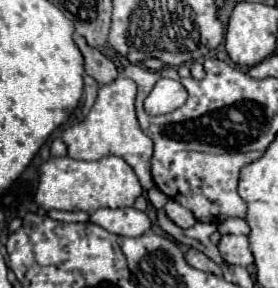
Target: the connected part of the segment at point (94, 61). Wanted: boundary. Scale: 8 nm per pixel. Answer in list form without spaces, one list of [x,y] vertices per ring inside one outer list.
[[[78,33],[74,35],[74,43],[76,43],[76,47],[80,49],[80,53],[84,57],[84,69],[90,77],[94,77],[102,85],[110,83],[118,77],[118,71],[116,71],[114,63],[106,55],[102,55],[98,49],[90,47]]]

